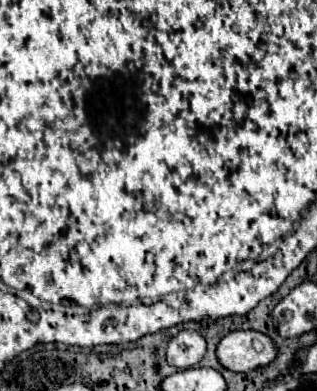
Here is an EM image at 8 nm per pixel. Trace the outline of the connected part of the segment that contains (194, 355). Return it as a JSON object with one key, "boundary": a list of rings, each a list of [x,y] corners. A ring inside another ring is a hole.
{"boundary":[[[182,329],[168,343],[166,361],[174,367],[188,369],[194,367],[206,353],[206,339],[198,331]]]}

